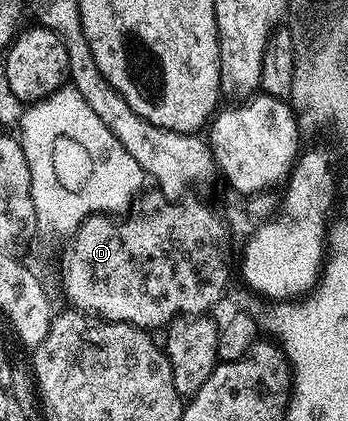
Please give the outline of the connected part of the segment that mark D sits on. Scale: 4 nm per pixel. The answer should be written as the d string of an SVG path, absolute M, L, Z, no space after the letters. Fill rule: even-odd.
M143 191L134 198L134 204L125 215L95 215L71 233L61 246L62 262L58 265L62 293L70 300L69 308L147 331L169 326L179 319L209 314L210 308L226 293L232 263L232 237L225 219L212 206L186 200L171 199L159 191Z

